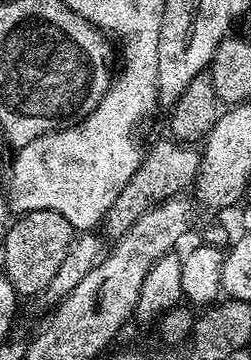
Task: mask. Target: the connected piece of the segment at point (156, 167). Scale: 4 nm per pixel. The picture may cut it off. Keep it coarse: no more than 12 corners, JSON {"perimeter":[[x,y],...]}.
{"perimeter":[[166,136],[112,200],[105,237],[193,187],[200,154]]}

